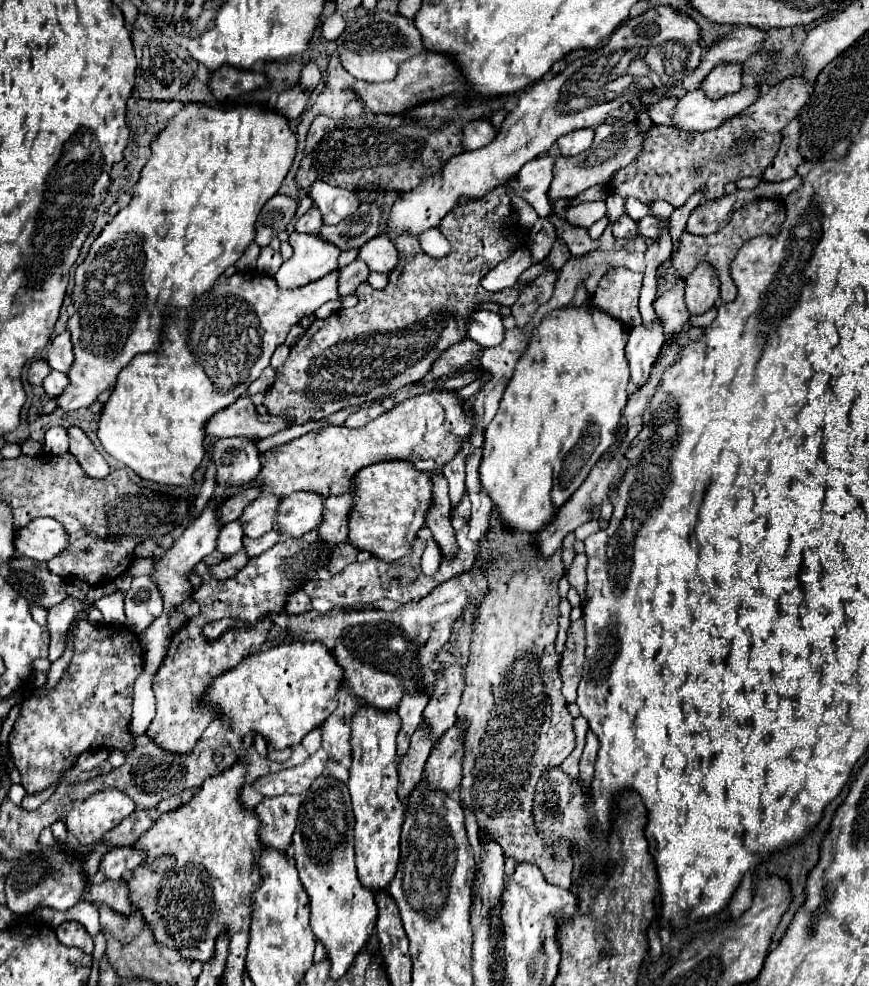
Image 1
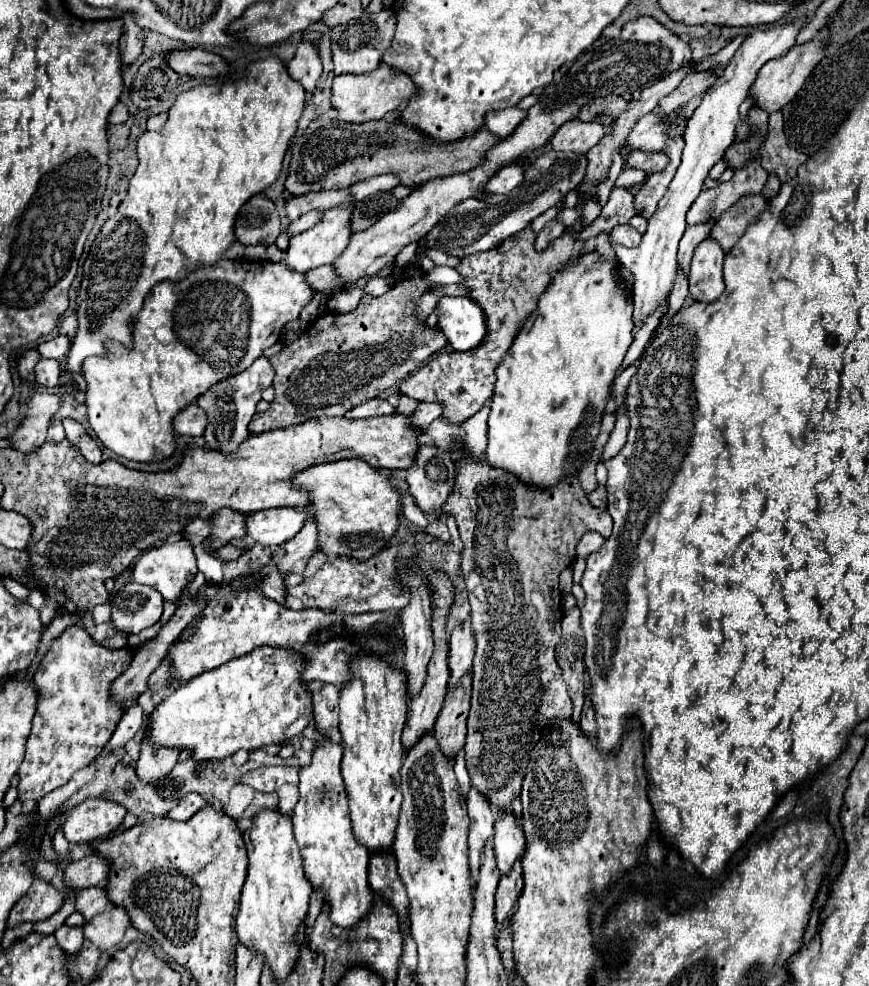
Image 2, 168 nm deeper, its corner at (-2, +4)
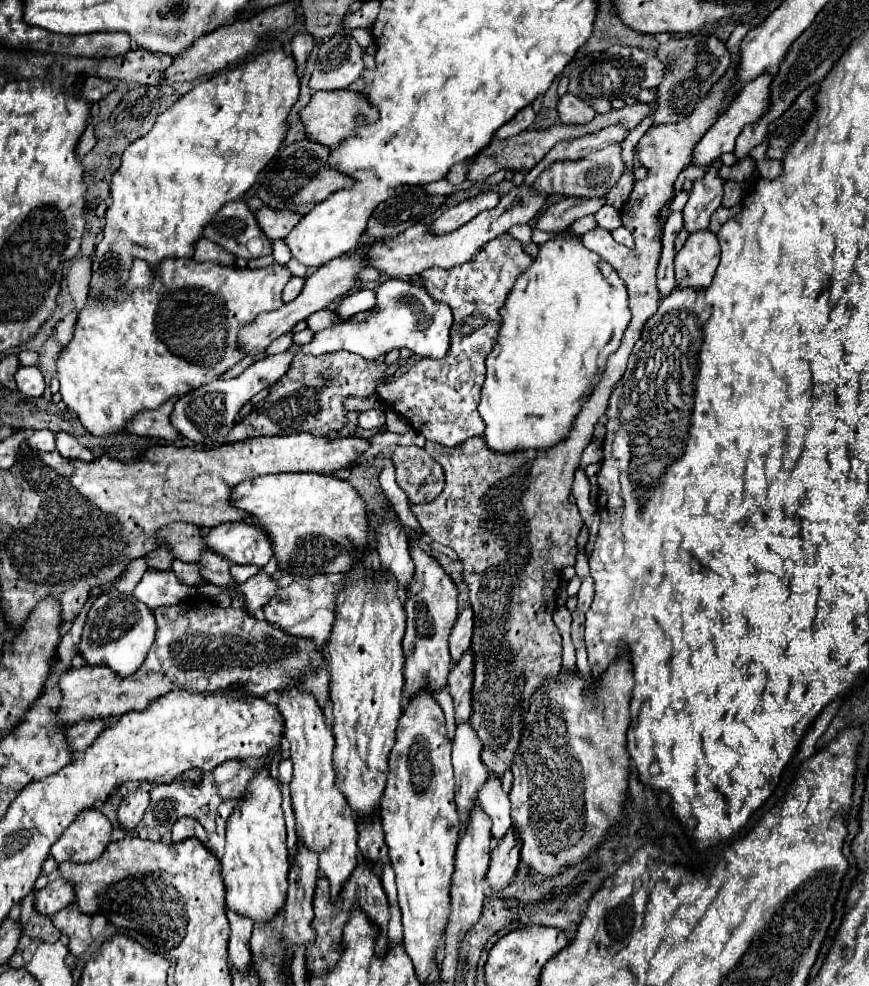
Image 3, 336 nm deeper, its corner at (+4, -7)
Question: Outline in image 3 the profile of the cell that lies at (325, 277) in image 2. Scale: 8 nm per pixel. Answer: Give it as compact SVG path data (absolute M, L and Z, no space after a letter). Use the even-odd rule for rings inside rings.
M294 276L294 278L286 284L286 288L282 290L282 302L290 302L292 298L296 298L296 296L300 294L302 286L304 286L304 278L296 278L296 276Z

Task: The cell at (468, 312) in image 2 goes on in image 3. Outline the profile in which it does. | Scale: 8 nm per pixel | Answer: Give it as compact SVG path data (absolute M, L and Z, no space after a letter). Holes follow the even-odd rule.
M388 278L380 282L376 288L376 306L368 310L366 320L346 320L342 324L334 324L332 328L326 328L314 336L314 340L302 348L294 346L290 352L294 354L326 354L326 352L338 352L348 350L354 354L360 354L366 360L376 360L382 354L388 354L390 350L402 350L408 348L416 356L428 356L428 358L442 358L450 348L450 326L452 326L452 310L442 304L434 302L430 294L414 286L408 280L402 278Z

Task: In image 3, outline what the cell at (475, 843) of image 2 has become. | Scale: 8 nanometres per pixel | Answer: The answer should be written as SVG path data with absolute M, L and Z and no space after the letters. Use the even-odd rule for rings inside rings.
M462 722L456 726L456 734L452 738L452 764L454 764L454 782L456 782L456 806L462 826L470 818L470 810L474 808L478 790L482 782L486 782L488 770L480 758L482 742L478 734L472 730L470 722Z

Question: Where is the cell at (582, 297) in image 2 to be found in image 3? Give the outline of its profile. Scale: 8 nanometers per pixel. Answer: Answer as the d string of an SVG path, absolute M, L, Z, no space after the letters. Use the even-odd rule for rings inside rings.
M564 230L564 232L558 232L556 238L538 246L538 254L534 256L528 270L524 270L516 278L516 282L514 282L508 298L506 298L506 304L500 308L500 316L502 316L502 324L500 324L500 330L498 330L498 340L496 340L490 356L486 358L486 382L482 386L482 398L480 398L480 404L478 404L478 412L480 412L482 420L486 422L488 448L492 448L496 452L514 452L514 450L526 450L526 448L548 450L550 446L554 446L554 444L558 444L560 440L566 438L566 434L572 428L572 422L574 422L576 414L580 412L582 404L588 400L586 392L592 392L594 386L600 382L608 356L614 350L618 350L618 346L620 346L624 330L630 322L626 284L622 282L622 278L616 274L616 270L600 254L588 250L576 234L572 234L570 230Z

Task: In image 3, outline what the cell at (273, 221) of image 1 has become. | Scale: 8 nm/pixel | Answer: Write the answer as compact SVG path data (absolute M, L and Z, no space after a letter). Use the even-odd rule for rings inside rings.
M242 200L222 206L214 216L214 222L210 222L202 234L204 238L224 246L234 256L242 256L246 260L272 254L270 240L262 234L254 214Z

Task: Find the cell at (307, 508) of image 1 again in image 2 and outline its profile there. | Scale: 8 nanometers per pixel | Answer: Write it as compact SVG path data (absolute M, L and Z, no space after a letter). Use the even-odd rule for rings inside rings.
M280 507L280 509L256 511L256 513L250 513L246 521L248 537L252 537L252 541L264 547L280 545L292 539L300 531L306 519L308 519L308 513L302 507Z

